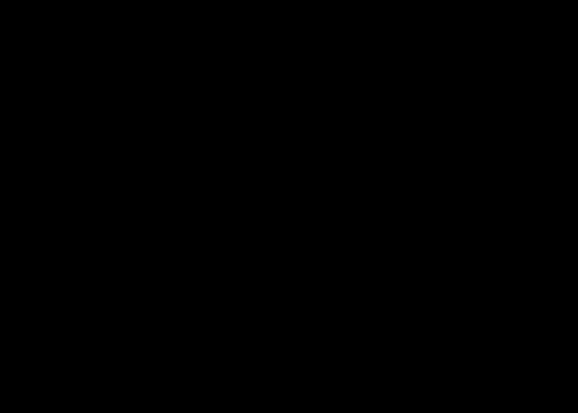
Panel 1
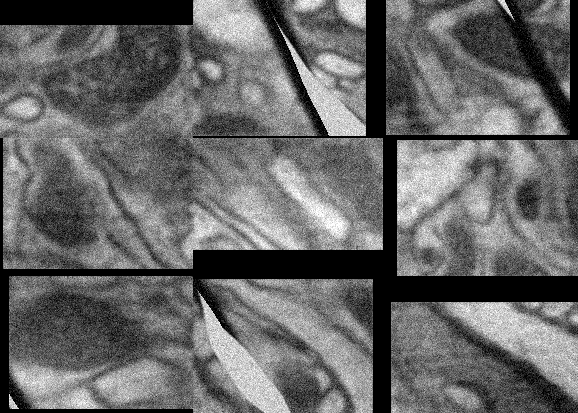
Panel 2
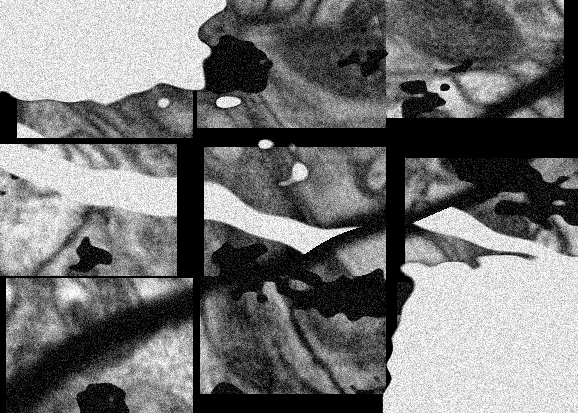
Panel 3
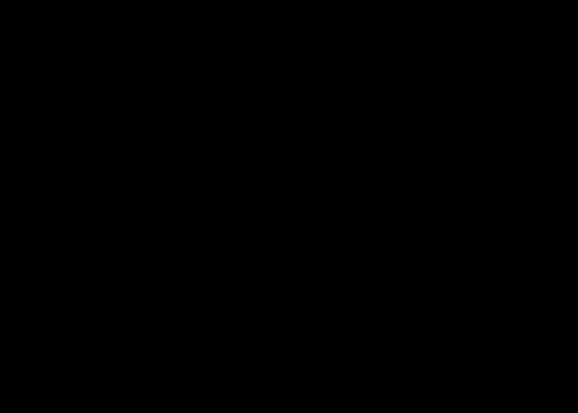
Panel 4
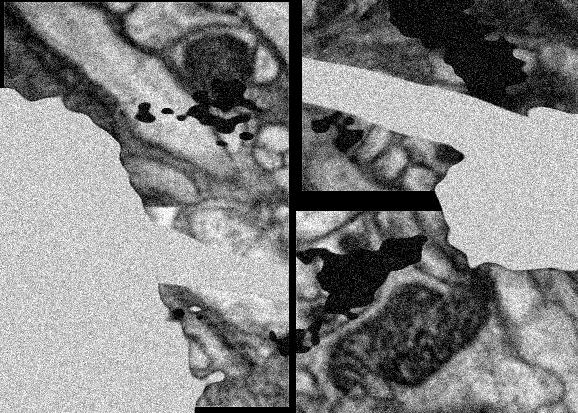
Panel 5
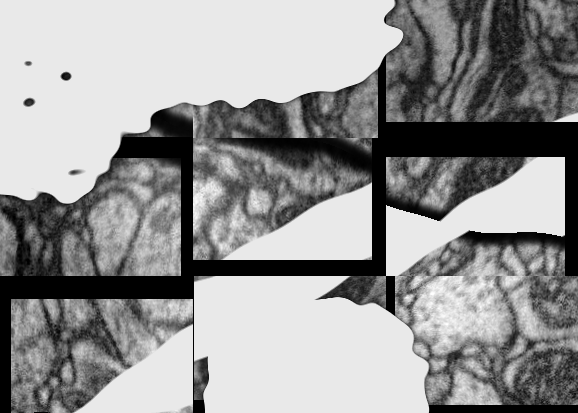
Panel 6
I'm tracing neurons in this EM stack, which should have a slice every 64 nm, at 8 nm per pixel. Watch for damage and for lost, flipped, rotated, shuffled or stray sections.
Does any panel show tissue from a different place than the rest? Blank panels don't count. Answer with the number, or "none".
6

